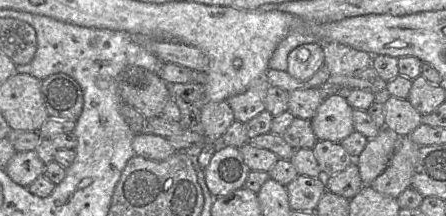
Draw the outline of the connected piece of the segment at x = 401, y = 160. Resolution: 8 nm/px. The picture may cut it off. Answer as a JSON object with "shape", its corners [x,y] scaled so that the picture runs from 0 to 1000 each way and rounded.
{"shape":[[[919,630],[892,634],[881,718],[863,787],[832,847],[848,889],[890,917],[922,866],[942,676]]]}

